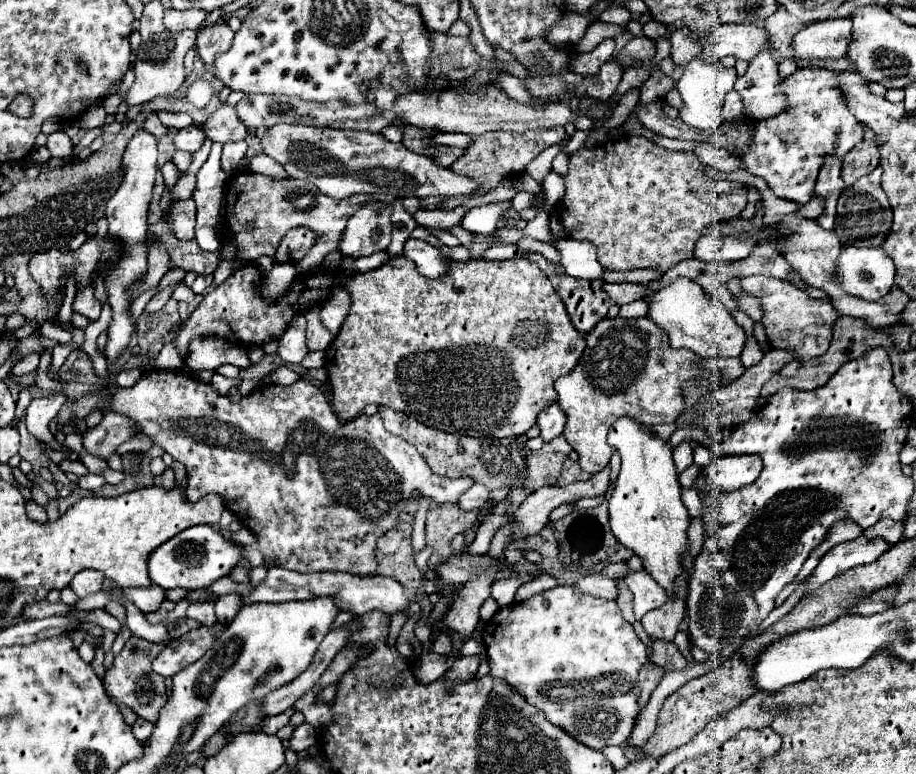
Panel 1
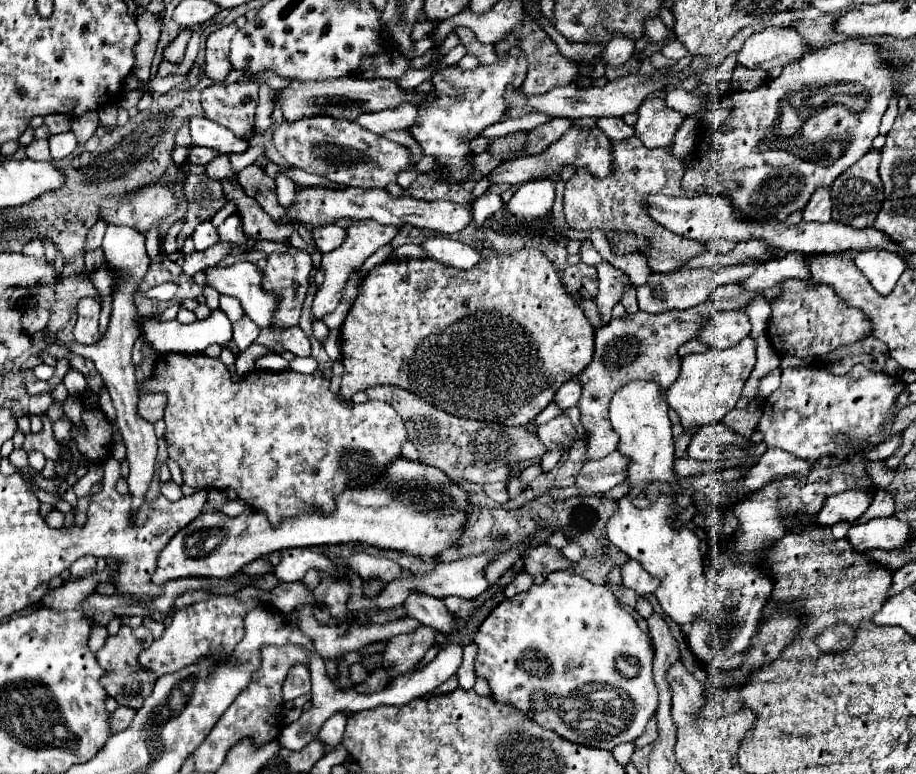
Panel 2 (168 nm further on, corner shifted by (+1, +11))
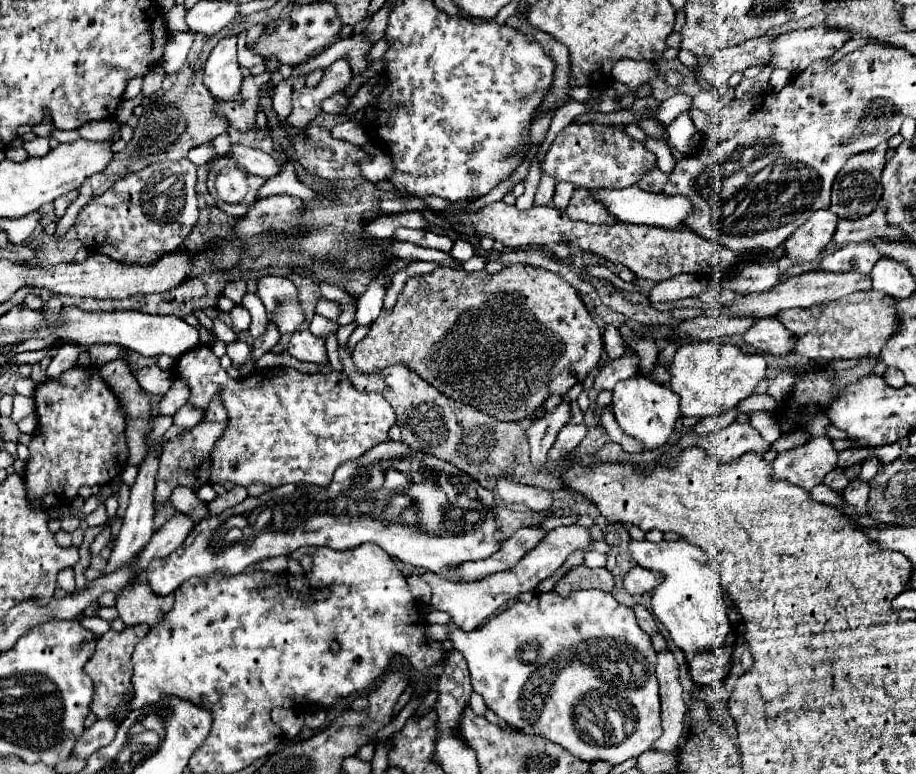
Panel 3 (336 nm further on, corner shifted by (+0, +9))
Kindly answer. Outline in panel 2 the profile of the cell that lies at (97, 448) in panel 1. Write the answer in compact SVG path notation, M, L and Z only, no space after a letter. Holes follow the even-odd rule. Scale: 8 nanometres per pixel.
M144 393L138 397L138 415L148 423L156 423L158 419L162 419L164 405L166 405L166 399L162 399L162 395Z

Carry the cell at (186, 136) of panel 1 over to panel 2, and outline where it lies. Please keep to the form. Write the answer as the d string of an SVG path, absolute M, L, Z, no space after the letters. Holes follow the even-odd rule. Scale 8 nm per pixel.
M192 117L190 119L190 135L194 145L202 147L218 147L226 153L242 153L248 149L246 139L238 139L230 129L206 119L206 117Z

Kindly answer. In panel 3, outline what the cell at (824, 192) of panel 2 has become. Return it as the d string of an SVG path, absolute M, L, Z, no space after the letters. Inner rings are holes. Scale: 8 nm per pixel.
M833 211L813 213L807 225L801 225L785 243L785 255L793 263L805 263L819 259L825 245L831 241L837 225L837 215Z

